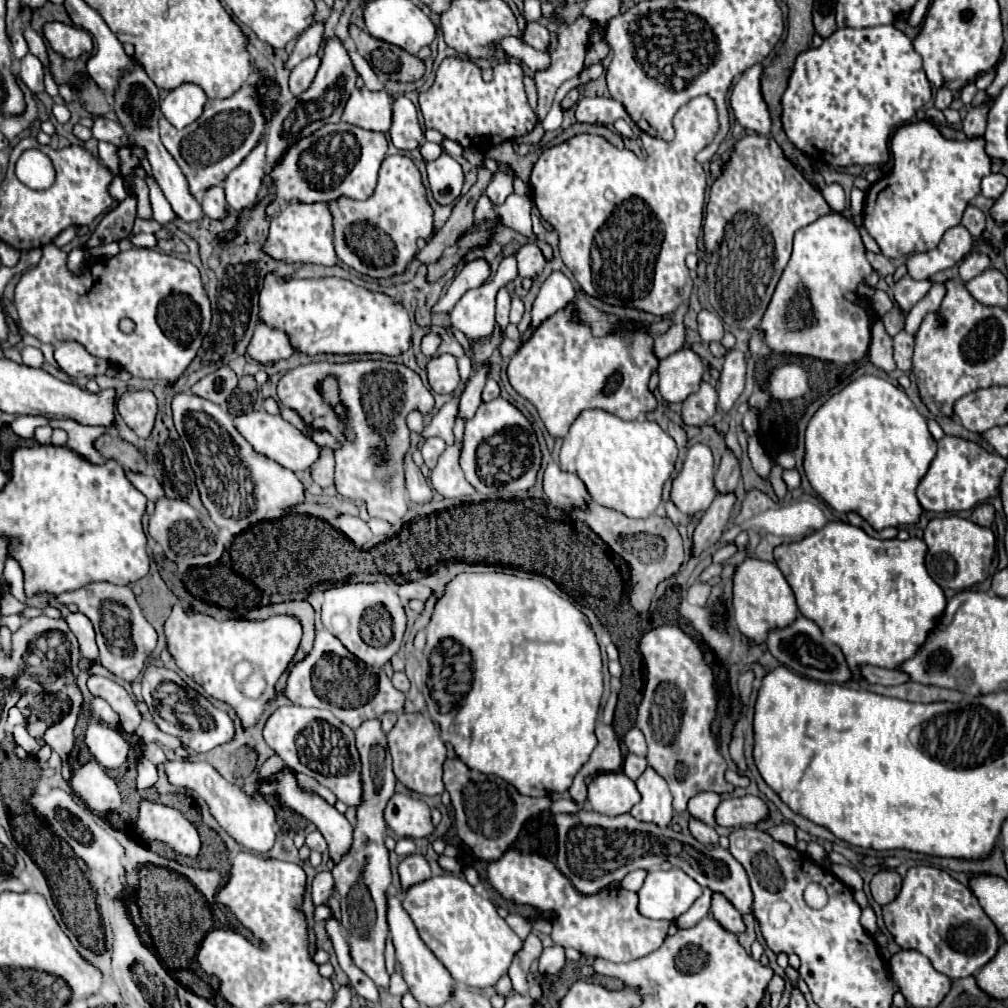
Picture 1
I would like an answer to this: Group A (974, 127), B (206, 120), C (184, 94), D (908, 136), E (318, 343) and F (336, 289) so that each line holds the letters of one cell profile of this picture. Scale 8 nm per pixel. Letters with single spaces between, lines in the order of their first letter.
A
B
C
D
E F

